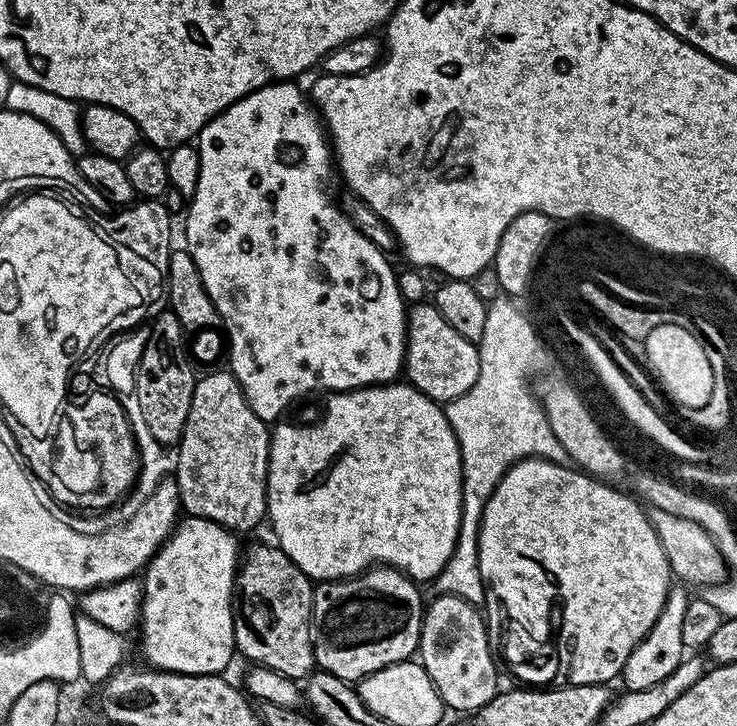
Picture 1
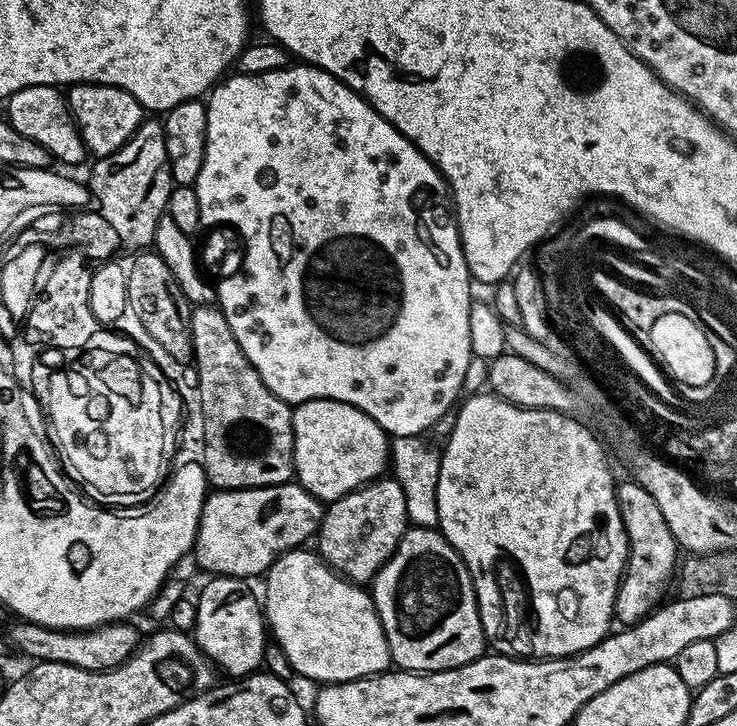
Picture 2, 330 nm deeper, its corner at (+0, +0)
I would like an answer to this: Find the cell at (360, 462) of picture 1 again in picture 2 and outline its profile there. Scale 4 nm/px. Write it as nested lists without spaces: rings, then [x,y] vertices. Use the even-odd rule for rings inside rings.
[[[356,409],[340,410],[333,420],[312,424],[305,432],[295,433],[295,479],[312,496],[331,502],[385,475],[390,464],[390,437]]]

